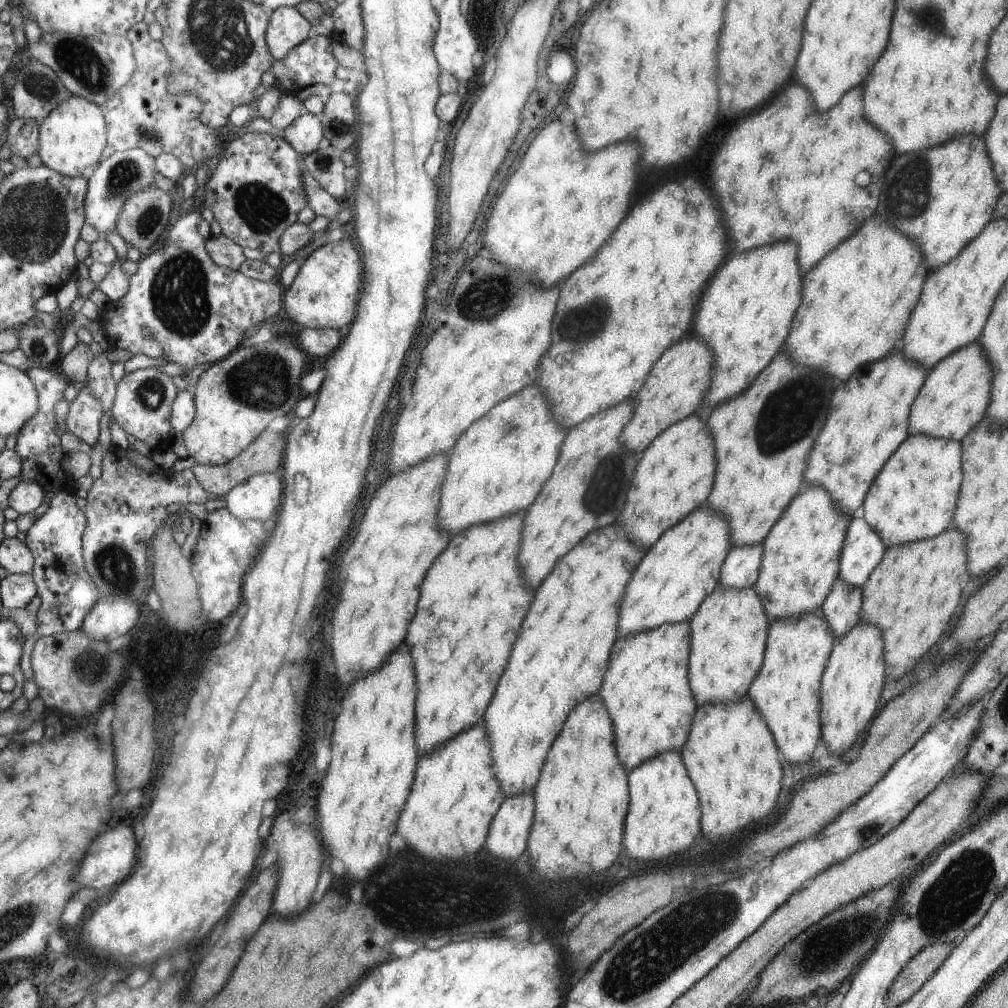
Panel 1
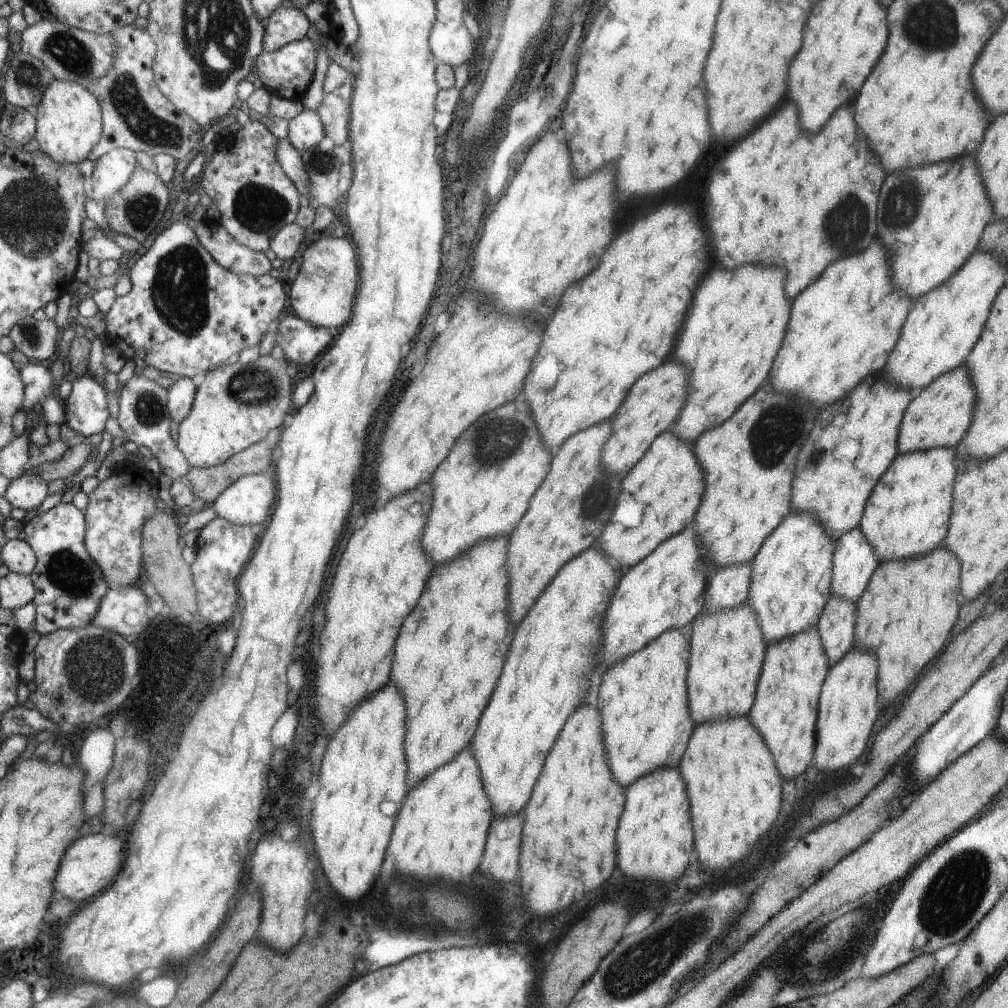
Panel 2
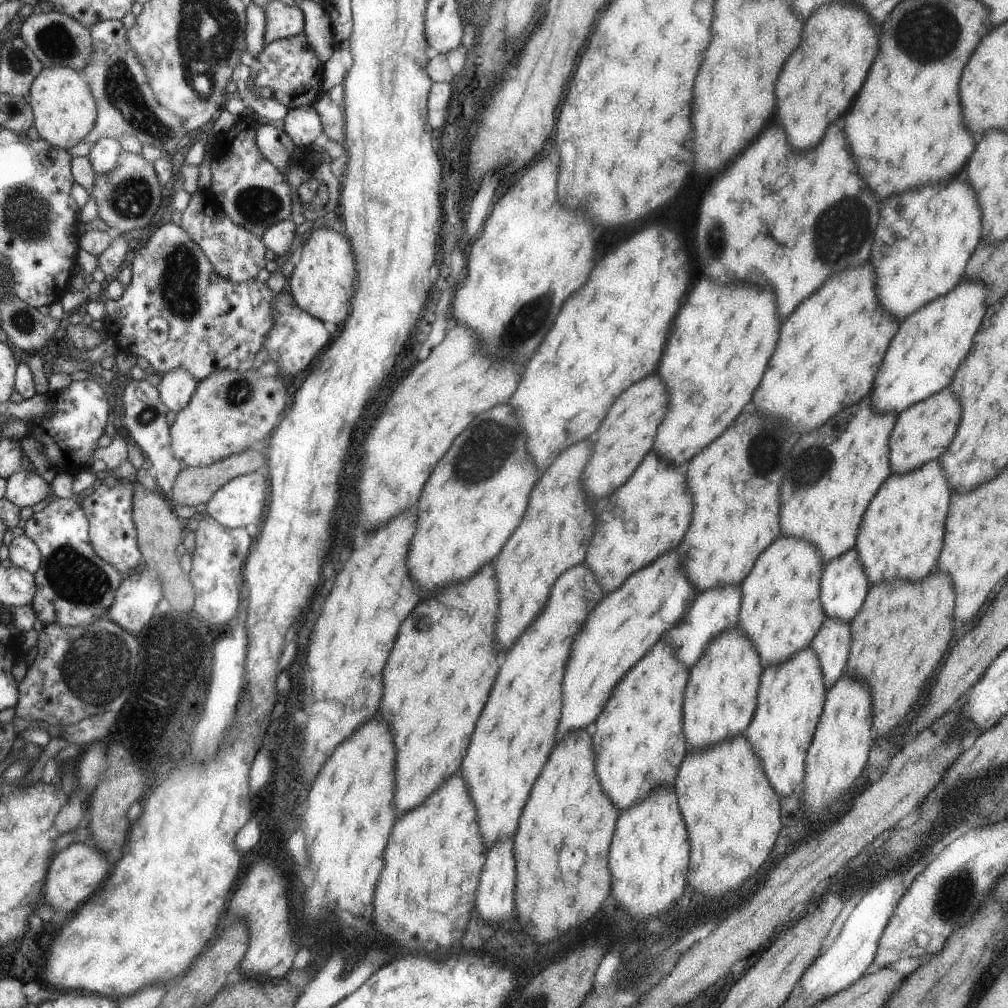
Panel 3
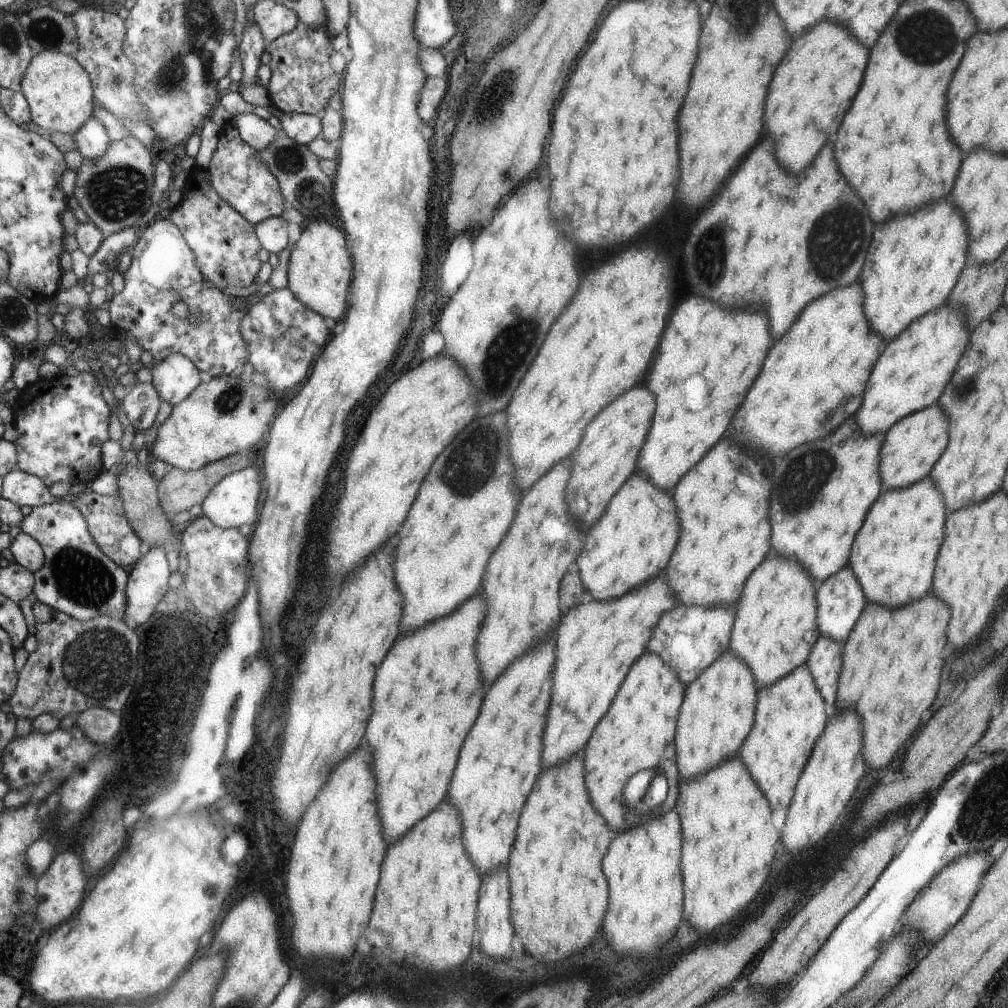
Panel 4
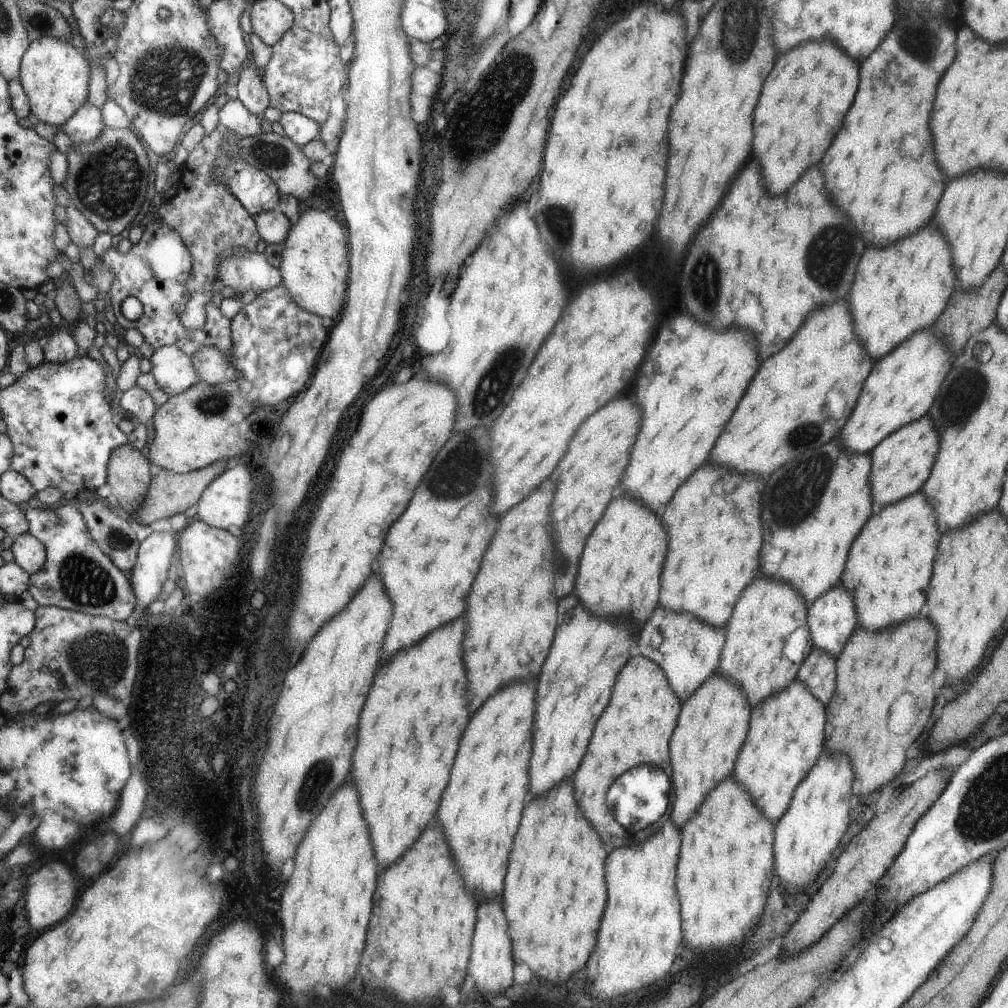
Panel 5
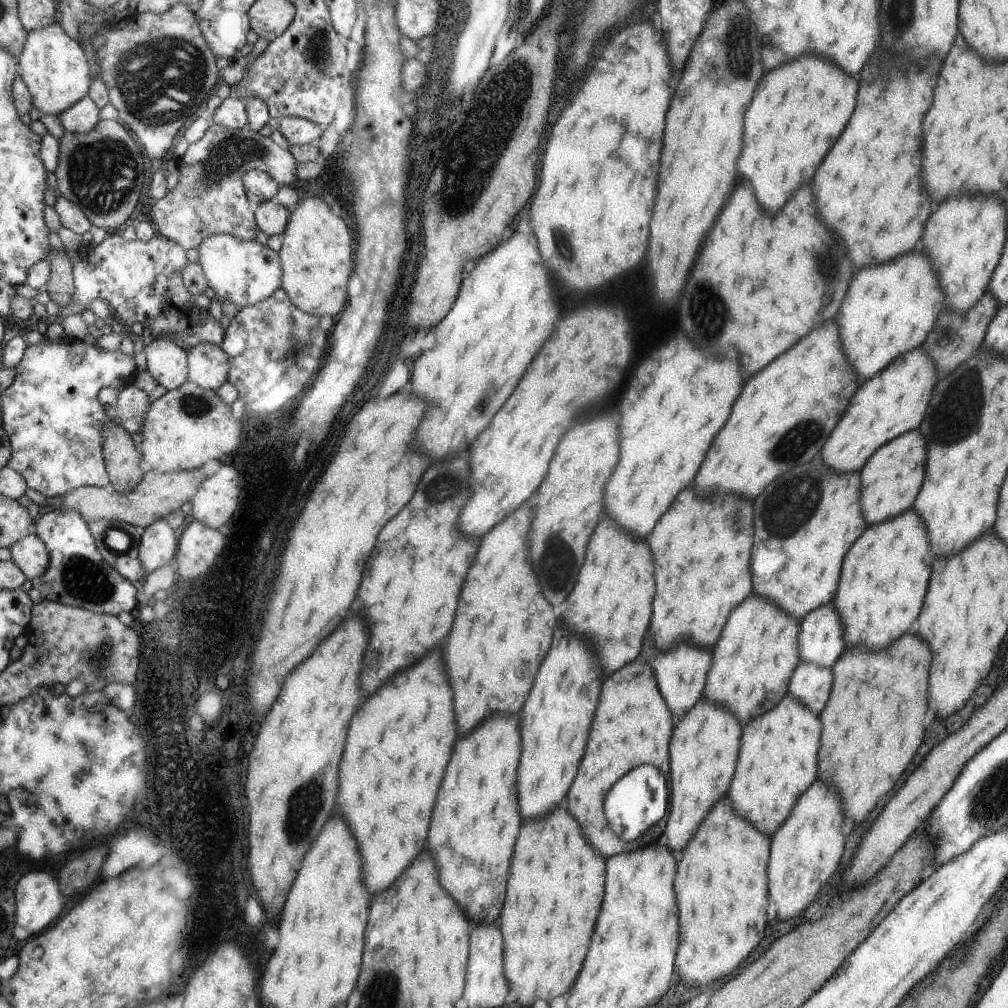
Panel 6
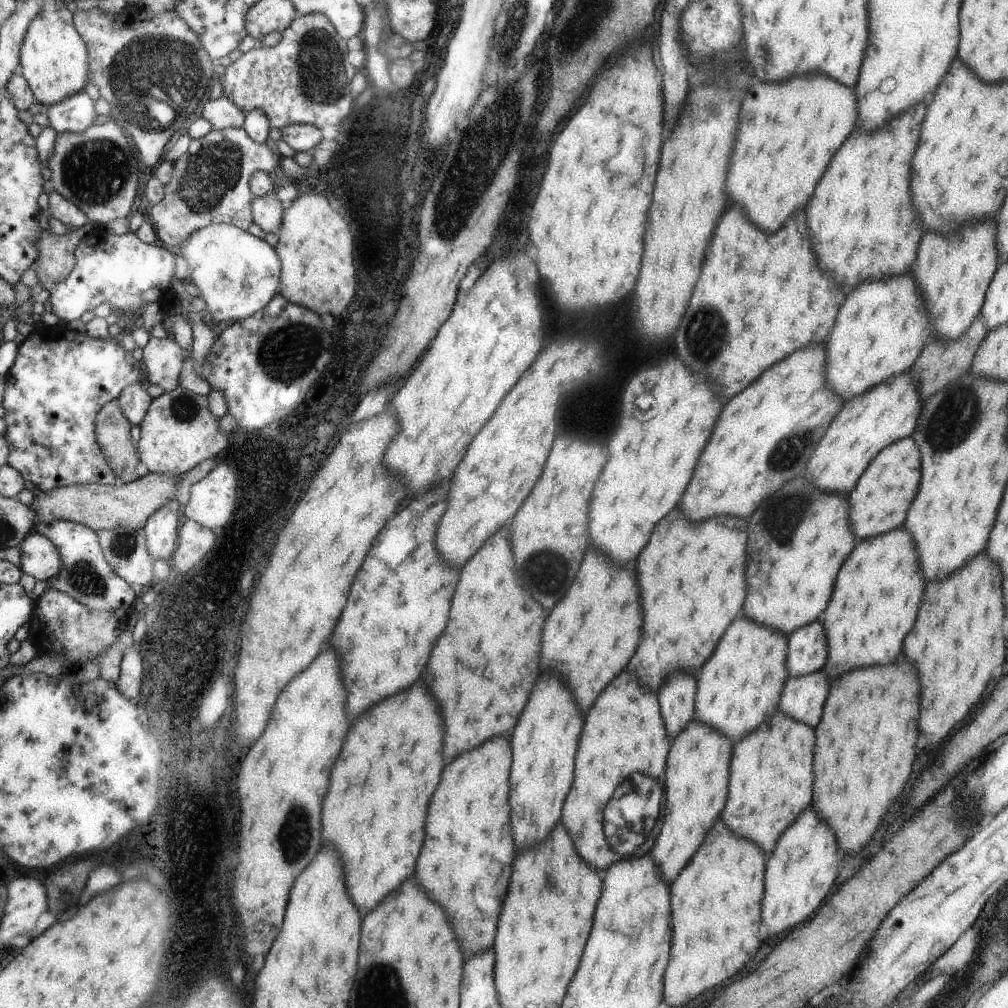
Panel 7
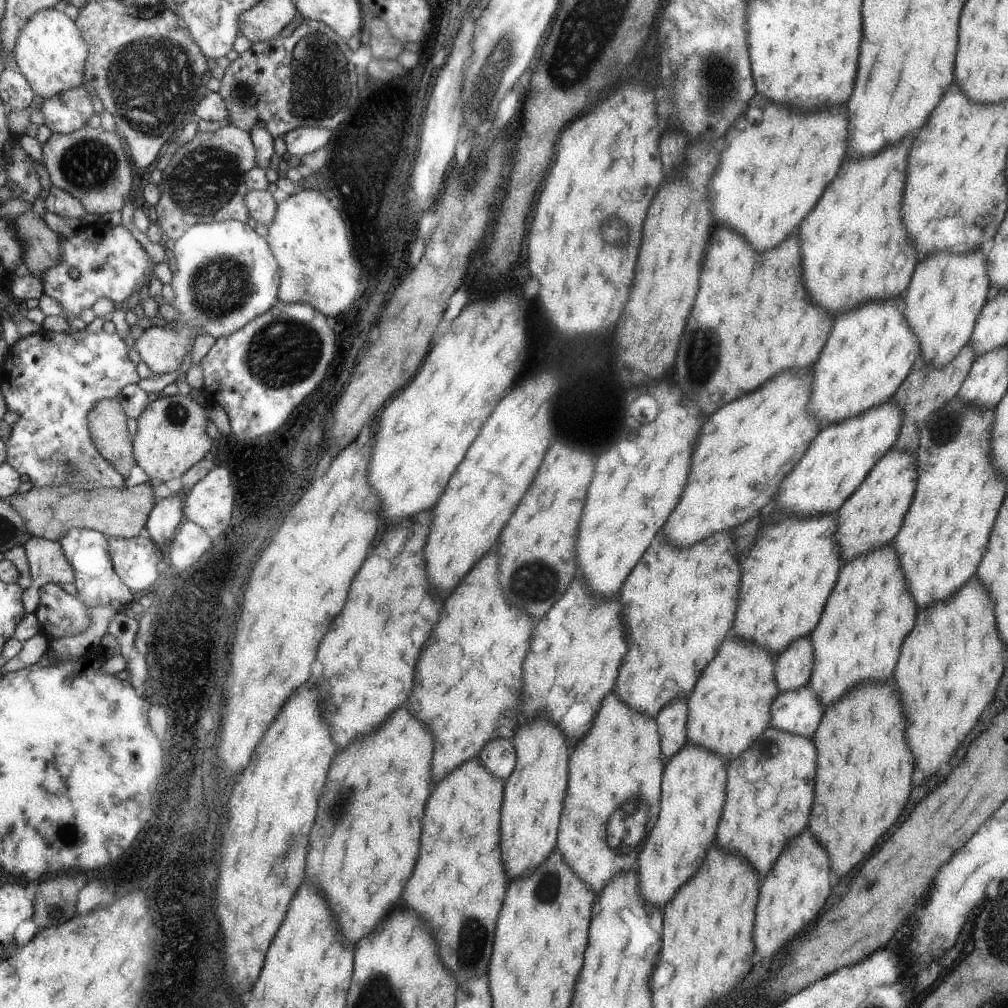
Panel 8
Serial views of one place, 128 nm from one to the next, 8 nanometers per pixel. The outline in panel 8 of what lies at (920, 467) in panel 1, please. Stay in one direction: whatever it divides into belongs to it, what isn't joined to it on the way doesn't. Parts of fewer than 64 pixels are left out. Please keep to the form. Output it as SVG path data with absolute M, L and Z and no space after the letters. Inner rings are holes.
M889 544L849 560L843 566L839 584L835 584L835 592L831 592L831 600L827 600L827 612L823 612L819 628L811 632L815 656L811 684L819 688L819 696L827 700L827 706L863 680L887 680L913 620L915 602L905 588L903 572Z

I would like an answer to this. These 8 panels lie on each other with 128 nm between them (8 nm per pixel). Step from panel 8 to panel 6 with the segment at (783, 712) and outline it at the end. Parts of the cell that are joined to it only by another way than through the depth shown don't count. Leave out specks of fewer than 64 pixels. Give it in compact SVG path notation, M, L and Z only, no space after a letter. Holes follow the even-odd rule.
M803 661L793 672L786 694L795 697L795 700L803 700L801 704L807 704L807 708L815 708L815 712L821 712L829 698L829 690L831 670Z

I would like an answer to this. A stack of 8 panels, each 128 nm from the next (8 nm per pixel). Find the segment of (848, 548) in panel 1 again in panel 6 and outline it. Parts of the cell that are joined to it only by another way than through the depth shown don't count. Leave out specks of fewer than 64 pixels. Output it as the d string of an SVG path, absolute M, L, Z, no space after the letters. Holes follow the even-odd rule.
M831 601L809 611L801 619L798 652L800 662L833 666L843 650L843 625Z

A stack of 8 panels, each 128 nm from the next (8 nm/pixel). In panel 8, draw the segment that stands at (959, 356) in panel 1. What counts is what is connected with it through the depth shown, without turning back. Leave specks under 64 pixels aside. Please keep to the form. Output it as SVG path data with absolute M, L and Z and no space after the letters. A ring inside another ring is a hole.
M890 450L870 470L870 474L859 484L842 507L835 512L839 520L839 544L843 544L843 560L851 560L863 552L885 546L902 525L903 514L909 511L917 490L917 460L908 452Z

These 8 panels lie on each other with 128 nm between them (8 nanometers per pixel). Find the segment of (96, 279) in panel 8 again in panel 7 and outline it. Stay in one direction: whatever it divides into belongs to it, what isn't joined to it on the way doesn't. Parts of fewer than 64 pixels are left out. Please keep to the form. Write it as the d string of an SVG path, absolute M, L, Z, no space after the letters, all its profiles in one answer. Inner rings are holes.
M99 226L95 234L87 234L81 240L76 256L74 272L51 292L52 312L58 319L80 319L85 312L104 302L112 309L126 311L129 308L133 312L139 306L159 302L171 284L173 254L160 243L143 244L130 232L117 236Z

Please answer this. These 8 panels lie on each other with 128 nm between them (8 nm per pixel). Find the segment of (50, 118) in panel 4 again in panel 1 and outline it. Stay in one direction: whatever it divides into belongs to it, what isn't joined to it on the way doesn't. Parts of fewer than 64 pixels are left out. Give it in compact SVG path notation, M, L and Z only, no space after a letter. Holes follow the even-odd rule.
M70 94L70 97L61 103L40 125L40 147L37 154L43 164L68 177L80 177L87 166L95 166L101 162L101 154L108 145L108 124L106 114L97 103L86 98Z

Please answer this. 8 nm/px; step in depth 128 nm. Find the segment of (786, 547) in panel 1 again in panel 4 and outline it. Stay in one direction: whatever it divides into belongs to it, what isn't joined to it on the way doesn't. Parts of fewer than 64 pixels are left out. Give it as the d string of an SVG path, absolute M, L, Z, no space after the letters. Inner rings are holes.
M779 555L763 559L743 583L742 594L734 604L728 650L744 660L760 688L770 686L809 658L810 650L820 635L816 624L816 592L817 585L804 566L791 557Z

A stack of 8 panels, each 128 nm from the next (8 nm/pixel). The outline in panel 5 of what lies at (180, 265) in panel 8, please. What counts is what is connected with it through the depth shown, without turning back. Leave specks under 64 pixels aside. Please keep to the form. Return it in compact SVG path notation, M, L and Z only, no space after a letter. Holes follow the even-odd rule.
M257 253L248 257L231 255L218 259L218 278L238 296L247 290L254 290L259 294L282 282L279 269L270 266L263 254ZM174 346L158 348L148 360L149 373L168 397L179 395L197 382L191 359Z

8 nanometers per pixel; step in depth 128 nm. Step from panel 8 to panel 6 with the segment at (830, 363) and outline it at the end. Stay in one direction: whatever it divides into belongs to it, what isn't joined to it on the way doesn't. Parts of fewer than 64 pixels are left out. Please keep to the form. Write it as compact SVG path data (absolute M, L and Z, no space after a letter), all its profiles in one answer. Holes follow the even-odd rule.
M917 248L879 266L855 272L851 292L846 291L835 322L844 357L858 374L859 383L882 371L887 364L926 340L944 308L944 292L927 255Z

